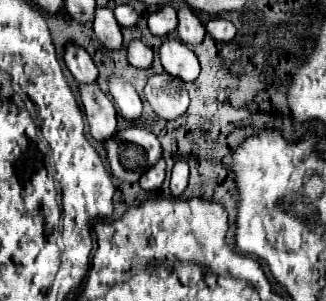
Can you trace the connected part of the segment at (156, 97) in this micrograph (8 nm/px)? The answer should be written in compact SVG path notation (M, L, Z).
M166 71L160 75L152 75L146 83L144 93L146 93L148 103L160 117L178 119L186 113L188 103L190 103L188 91L186 91L186 85L182 83L182 79L172 77Z

